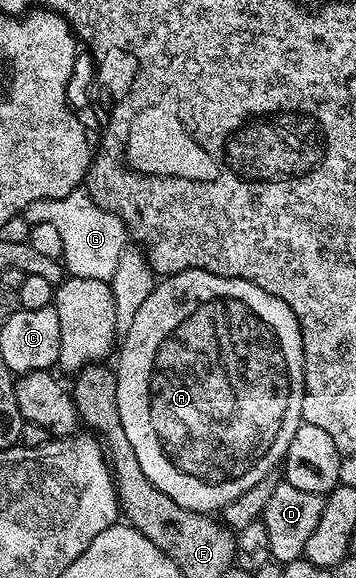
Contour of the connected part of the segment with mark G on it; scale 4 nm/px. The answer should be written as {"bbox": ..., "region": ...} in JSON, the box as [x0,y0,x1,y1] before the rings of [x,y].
{"bbox":[25,189,129,282],"region":[[[86,189],[69,192],[64,198],[41,198],[29,204],[25,211],[28,223],[44,222],[53,224],[61,236],[66,273],[72,278],[88,278],[110,282],[113,272],[117,272],[117,260],[129,244],[127,227],[113,212],[101,208],[91,199]]]}

